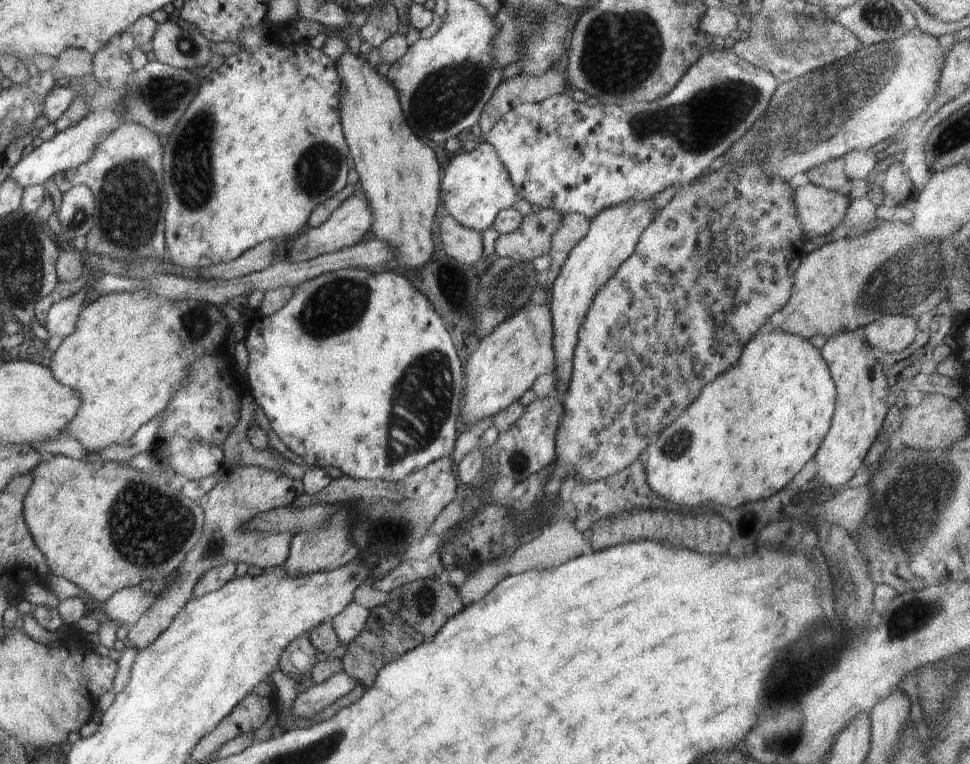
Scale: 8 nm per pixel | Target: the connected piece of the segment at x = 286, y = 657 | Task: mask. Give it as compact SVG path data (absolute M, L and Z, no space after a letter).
M307 633L296 637L283 650L279 660L279 669L287 675L301 674L306 676L310 674L316 661L315 648Z

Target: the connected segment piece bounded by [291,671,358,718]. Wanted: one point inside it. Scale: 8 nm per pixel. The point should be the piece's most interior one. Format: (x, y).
(306, 704)

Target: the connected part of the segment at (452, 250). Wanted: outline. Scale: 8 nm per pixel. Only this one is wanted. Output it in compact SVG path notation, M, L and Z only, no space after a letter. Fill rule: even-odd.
M445 213L440 224L440 240L448 256L464 264L474 264L483 255L482 235L471 228L458 224Z

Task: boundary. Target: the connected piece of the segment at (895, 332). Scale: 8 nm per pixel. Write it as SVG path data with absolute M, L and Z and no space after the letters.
M893 314L877 317L866 326L864 339L872 348L880 348L884 353L902 352L916 336L916 320Z

